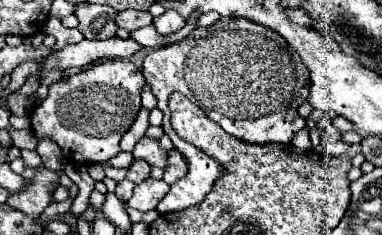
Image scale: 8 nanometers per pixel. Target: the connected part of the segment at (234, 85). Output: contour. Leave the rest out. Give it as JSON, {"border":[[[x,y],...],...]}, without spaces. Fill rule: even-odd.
{"border":[[[223,17],[211,27],[197,27],[181,43],[151,51],[145,57],[143,75],[159,99],[157,107],[163,111],[165,133],[189,163],[187,177],[175,181],[171,191],[159,201],[159,213],[181,211],[199,203],[221,175],[221,165],[205,155],[203,159],[207,161],[193,155],[193,145],[187,145],[173,131],[167,107],[171,93],[183,93],[195,101],[211,121],[217,121],[227,133],[249,143],[289,143],[295,133],[305,127],[305,119],[299,117],[297,109],[299,103],[303,103],[303,87],[305,101],[309,99],[307,67],[279,33],[245,17]]]}

